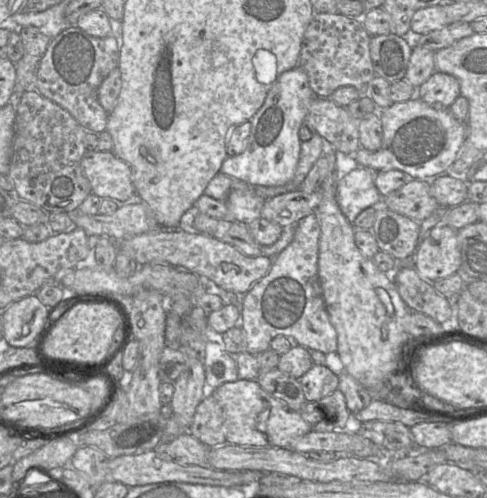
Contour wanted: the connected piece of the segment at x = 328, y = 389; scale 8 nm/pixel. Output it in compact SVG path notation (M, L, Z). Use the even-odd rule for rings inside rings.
M313 364L299 381L306 402L318 401L338 389L338 375L325 365Z

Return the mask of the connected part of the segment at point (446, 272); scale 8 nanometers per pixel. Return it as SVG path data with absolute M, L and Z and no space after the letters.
M437 224L416 247L413 267L424 279L434 282L458 273L460 263L458 230Z

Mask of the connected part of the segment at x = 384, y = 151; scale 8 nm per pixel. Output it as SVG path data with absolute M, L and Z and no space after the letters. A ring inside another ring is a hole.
M419 97L393 103L378 112L382 128L382 146L377 151L359 148L350 156L361 166L374 172L400 170L413 179L433 180L457 158L466 139L467 127L453 117L449 109L436 109Z

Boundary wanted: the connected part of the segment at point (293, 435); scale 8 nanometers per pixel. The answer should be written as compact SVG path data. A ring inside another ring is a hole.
M238 379L213 391L221 405L226 422L226 443L240 446L290 448L291 444L312 431L300 411L290 409L283 401L261 388L256 380Z

